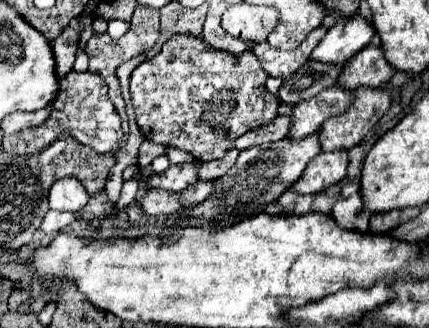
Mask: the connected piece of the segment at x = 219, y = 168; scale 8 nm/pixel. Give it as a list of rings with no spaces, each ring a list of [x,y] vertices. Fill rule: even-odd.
[[[229,149],[229,153],[221,159],[221,161],[209,161],[209,163],[199,163],[199,173],[201,173],[201,181],[209,181],[209,179],[219,179],[221,175],[225,175],[235,159],[239,155],[239,149]]]

